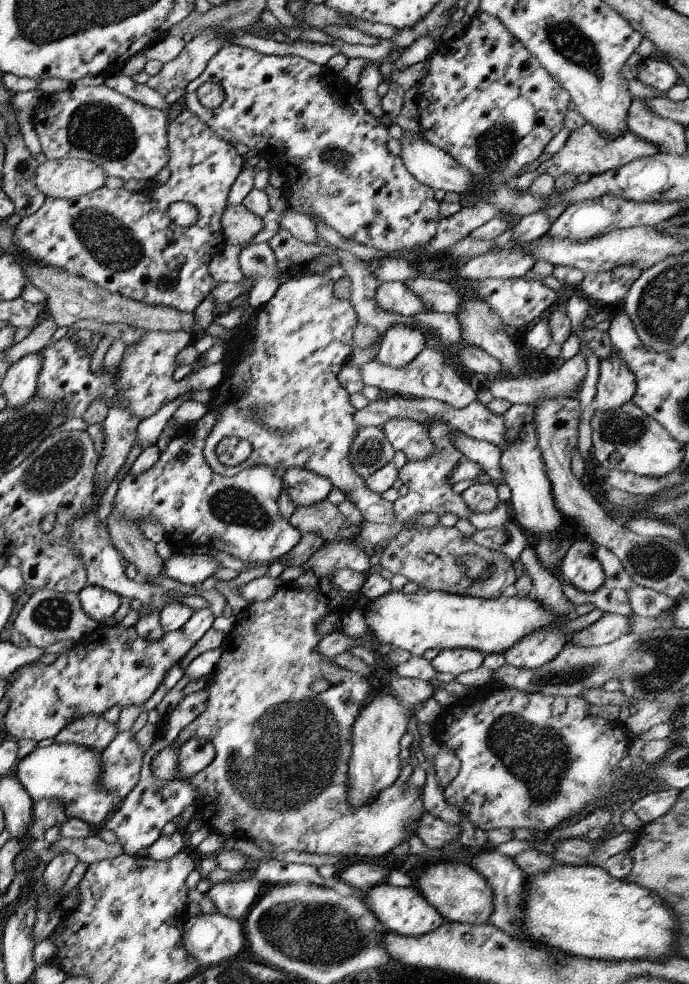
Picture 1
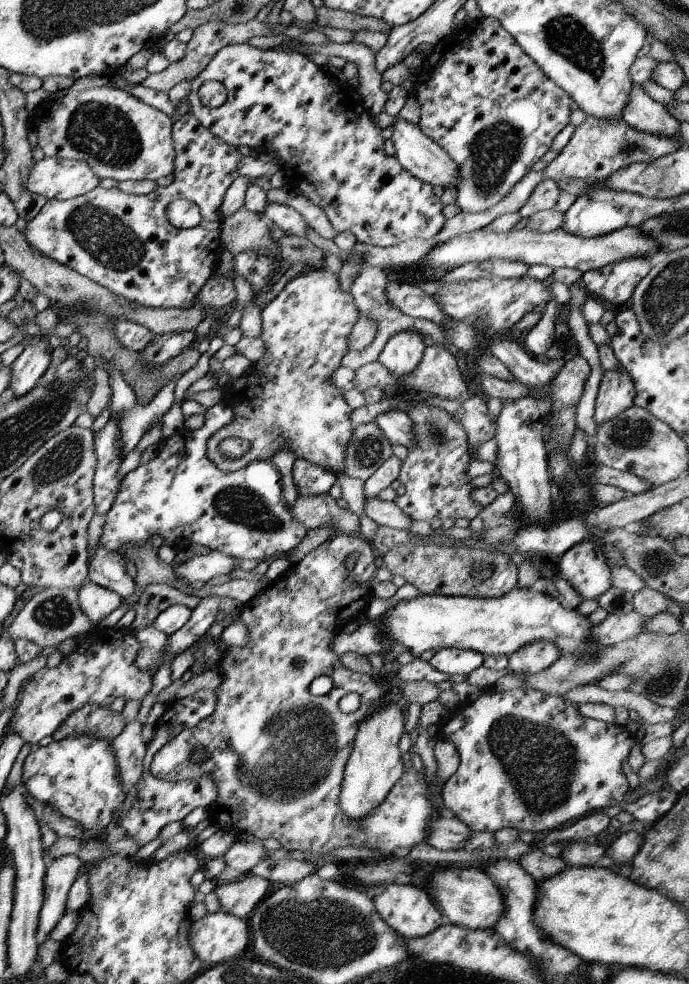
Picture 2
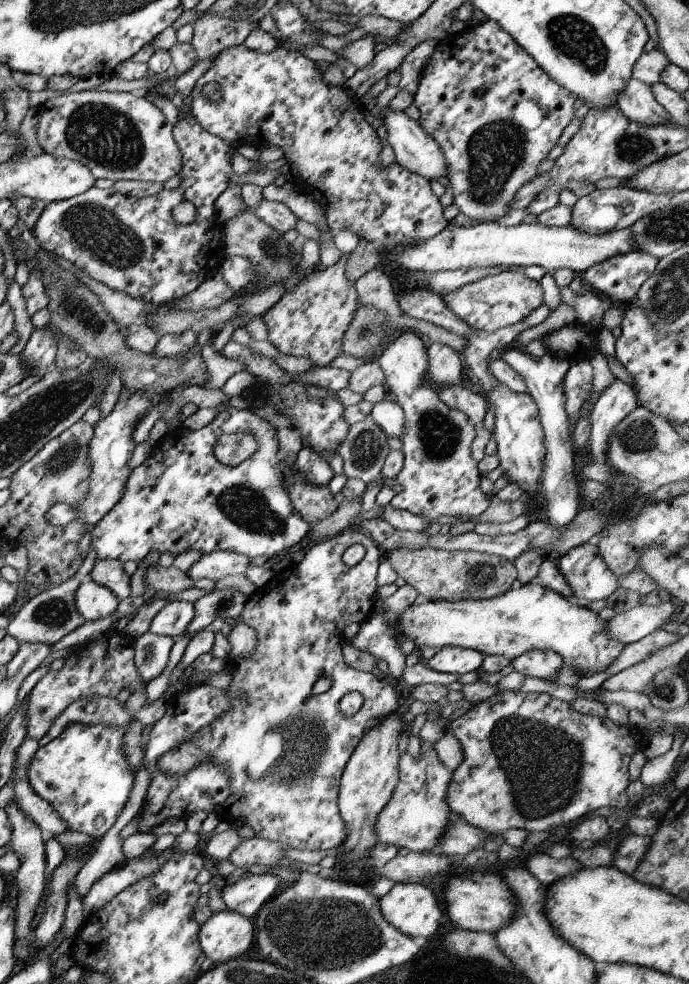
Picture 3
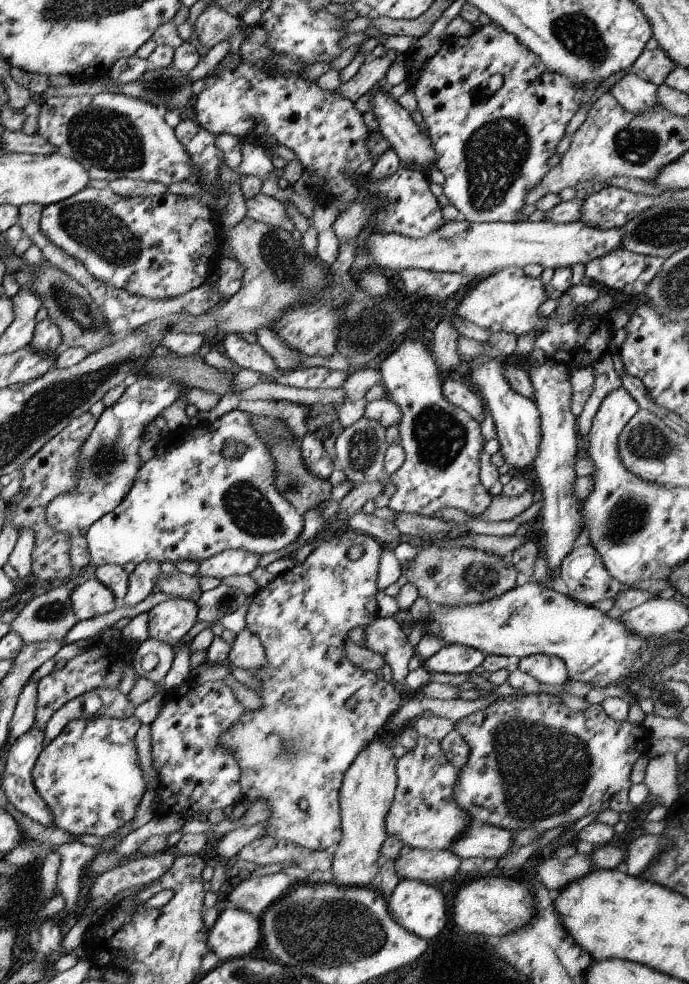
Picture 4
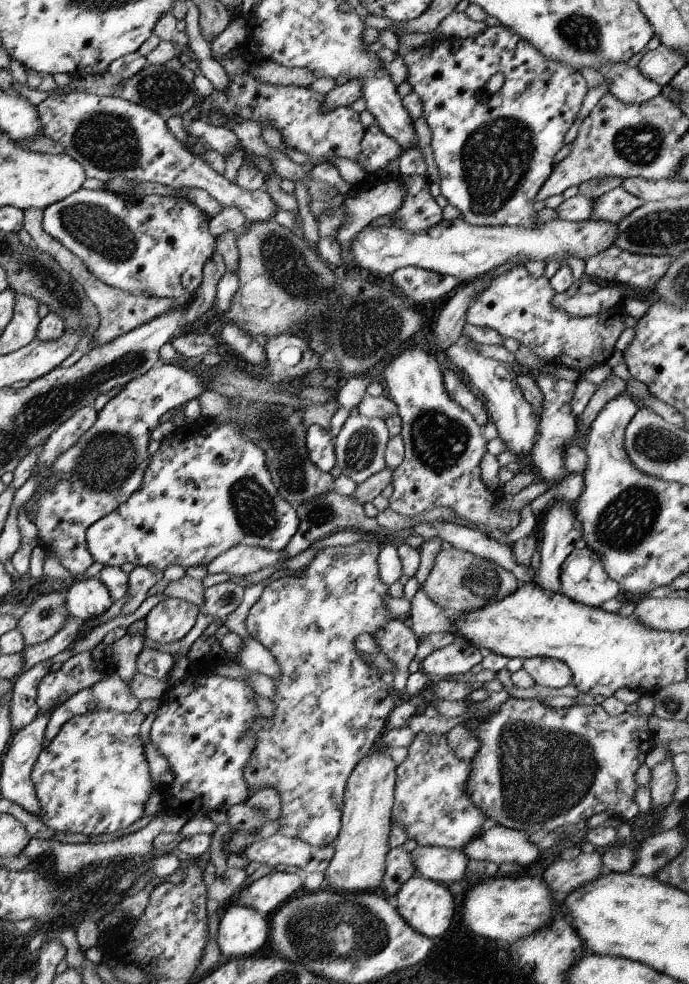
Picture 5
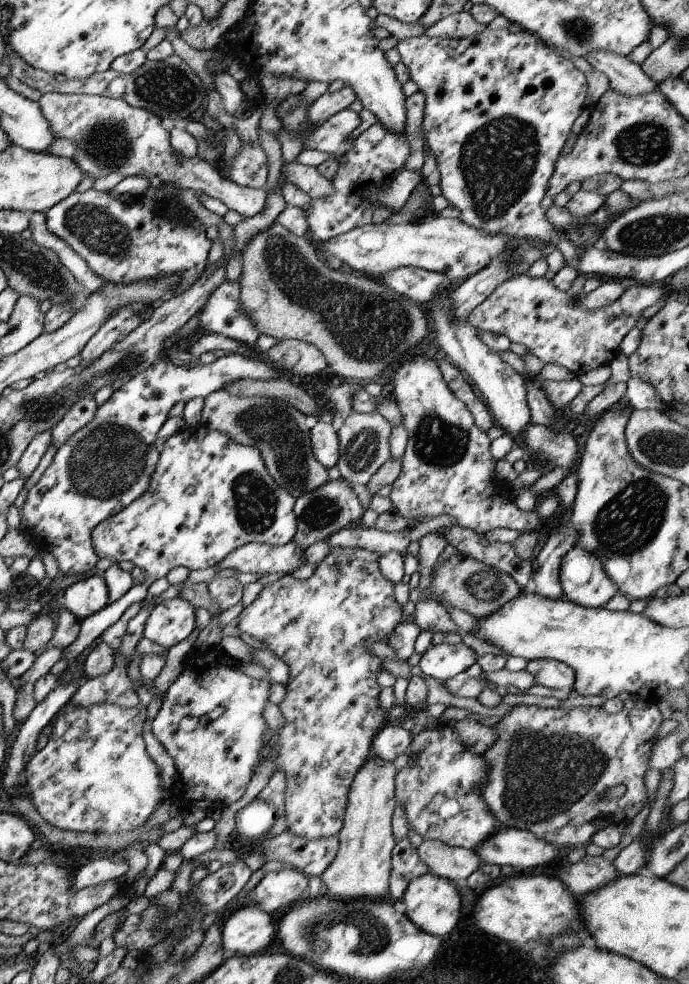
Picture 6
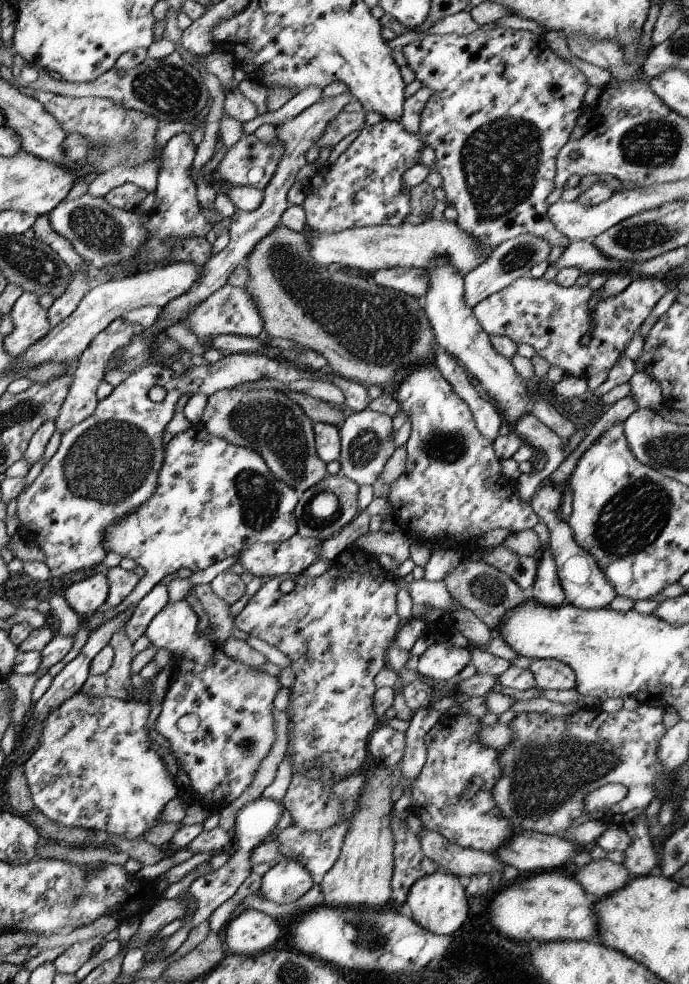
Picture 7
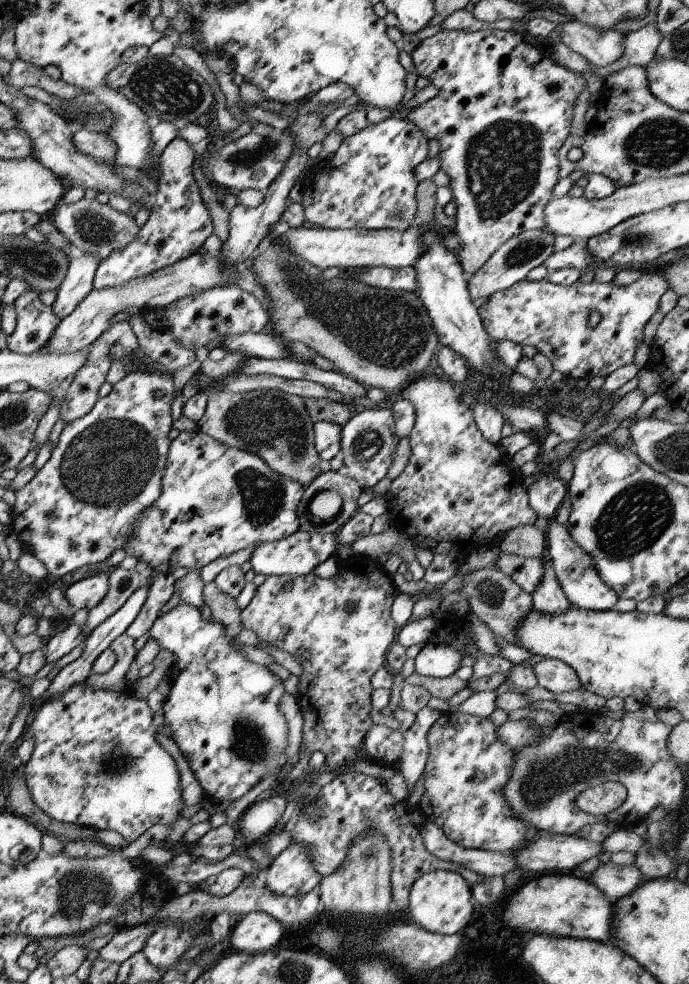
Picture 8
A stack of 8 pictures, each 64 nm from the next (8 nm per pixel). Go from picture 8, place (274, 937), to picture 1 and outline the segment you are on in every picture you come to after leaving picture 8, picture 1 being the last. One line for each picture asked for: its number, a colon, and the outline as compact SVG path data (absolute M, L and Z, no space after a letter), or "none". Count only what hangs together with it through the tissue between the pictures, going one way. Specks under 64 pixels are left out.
1: M219 912L215 914L199 914L195 918L189 918L183 928L183 946L185 950L199 962L201 968L209 968L215 964L221 964L225 960L231 960L241 954L243 942L245 942L245 926L237 918L223 916Z
2: M227 912L205 914L189 928L189 944L205 968L241 958L249 940L249 922Z
3: M227 908L219 914L213 914L211 920L201 924L199 930L201 950L211 962L215 962L215 966L245 956L253 942L255 942L253 920Z
4: M225 906L209 930L207 946L219 960L235 960L245 958L259 940L263 940L261 918L235 906Z
5: M229 904L223 912L217 928L219 952L231 958L253 956L265 942L269 942L271 928L267 916L253 908Z
6: M241 904L221 926L223 950L235 956L255 956L271 942L277 942L275 916L253 904Z
7: M241 910L225 928L225 944L229 952L239 956L257 956L275 946L281 934L281 922L257 910Z

